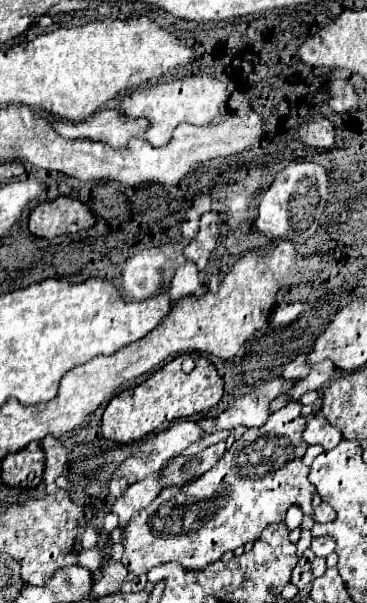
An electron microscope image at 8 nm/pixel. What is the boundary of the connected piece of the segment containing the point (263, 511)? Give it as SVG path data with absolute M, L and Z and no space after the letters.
M298 401L284 405L272 413L262 427L248 429L240 439L236 439L226 449L222 459L202 477L182 487L162 489L162 493L146 509L136 511L128 521L128 527L124 527L122 563L128 569L128 577L122 587L126 587L134 577L146 575L152 567L170 561L178 561L186 569L204 569L206 565L218 561L222 553L236 551L238 547L256 541L268 525L284 521L284 515L292 505L298 505L304 515L312 517L312 497L316 489L308 481L308 467L302 465L302 457L308 445L302 441L306 419L300 415L300 409L302 405Z

